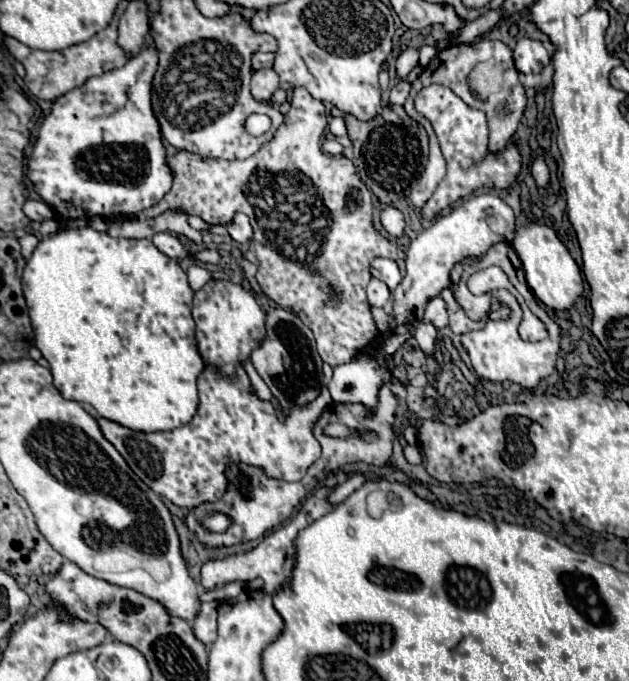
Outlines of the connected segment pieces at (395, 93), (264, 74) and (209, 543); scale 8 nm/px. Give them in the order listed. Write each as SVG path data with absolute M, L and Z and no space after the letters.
M406 82L396 84L396 86L390 90L390 102L392 102L392 104L404 104L404 100L408 98L408 92L410 92L410 84L406 84Z
M262 68L252 74L252 96L270 102L272 92L278 88L278 76L272 68Z
M230 462L230 466L226 468L226 478L228 478L228 490L226 494L214 502L212 506L198 506L196 510L220 510L232 516L234 526L226 532L226 534L208 534L200 528L198 524L198 514L196 510L190 510L186 516L186 526L188 530L198 538L198 542L210 550L216 548L230 548L242 542L242 538L254 540L258 538L258 528L262 530L260 534L264 536L266 530L276 528L278 524L282 524L284 520L290 518L290 514L294 512L294 508L300 504L300 500L308 494L308 488L304 482L284 482L284 480L276 480L266 476L266 472L262 468L244 464L244 462Z

